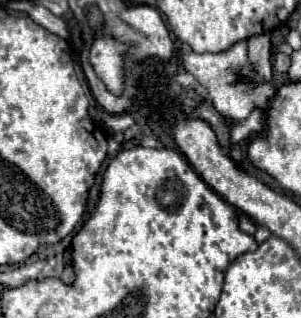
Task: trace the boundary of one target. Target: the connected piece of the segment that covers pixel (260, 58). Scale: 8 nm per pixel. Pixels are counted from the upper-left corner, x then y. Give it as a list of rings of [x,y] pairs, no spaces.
[[[271,33],[253,35],[249,39],[249,61],[265,79],[271,77]]]

